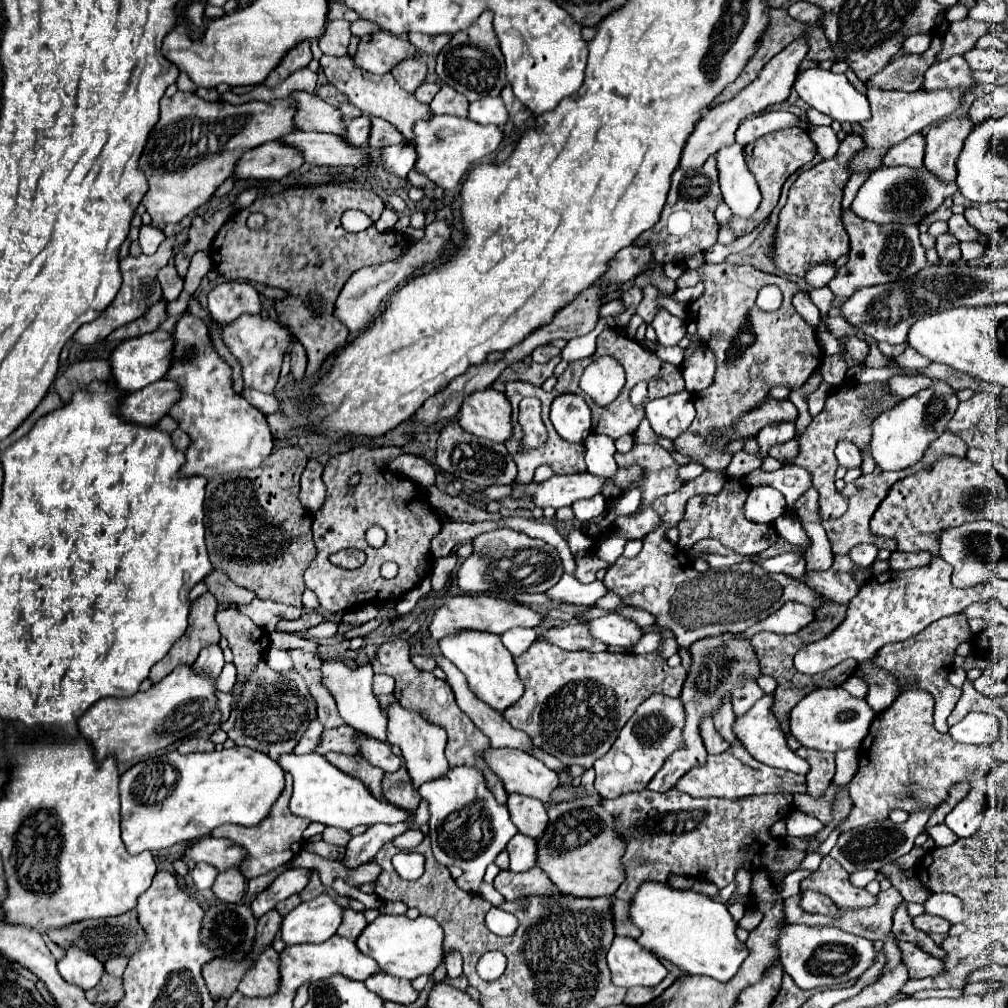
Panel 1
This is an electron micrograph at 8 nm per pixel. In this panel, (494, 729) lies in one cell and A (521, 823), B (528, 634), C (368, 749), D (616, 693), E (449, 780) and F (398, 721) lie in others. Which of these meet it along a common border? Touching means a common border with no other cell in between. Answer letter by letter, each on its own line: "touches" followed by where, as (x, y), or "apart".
A: apart
B: apart
C: apart
D: touches (519, 729)
E: apart
F: apart

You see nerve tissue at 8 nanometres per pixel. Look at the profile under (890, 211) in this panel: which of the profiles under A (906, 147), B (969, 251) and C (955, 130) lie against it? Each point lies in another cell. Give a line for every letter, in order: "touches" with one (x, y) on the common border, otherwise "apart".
A: touches (903, 165)
B: apart
C: touches (935, 174)

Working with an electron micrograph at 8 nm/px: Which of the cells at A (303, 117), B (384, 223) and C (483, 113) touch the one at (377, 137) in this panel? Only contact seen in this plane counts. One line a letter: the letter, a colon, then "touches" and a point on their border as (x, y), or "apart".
A: apart
B: apart
C: apart

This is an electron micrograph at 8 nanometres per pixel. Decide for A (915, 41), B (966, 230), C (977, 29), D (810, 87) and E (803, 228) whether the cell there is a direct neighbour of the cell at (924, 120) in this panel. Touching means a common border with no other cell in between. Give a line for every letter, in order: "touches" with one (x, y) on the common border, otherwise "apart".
A: apart
B: apart
C: apart
D: touches (869, 109)
E: touches (855, 154)

